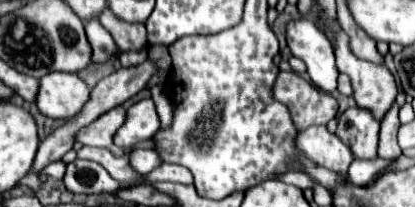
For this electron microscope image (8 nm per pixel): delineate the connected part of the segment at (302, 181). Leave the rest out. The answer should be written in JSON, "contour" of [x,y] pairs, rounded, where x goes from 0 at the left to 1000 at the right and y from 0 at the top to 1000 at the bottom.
{"contour":[[[696,826],[675,845],[670,865],[689,889],[720,903],[725,918],[735,918],[740,908],[754,913],[759,903],[759,884],[754,884],[749,860],[728,831]]]}

